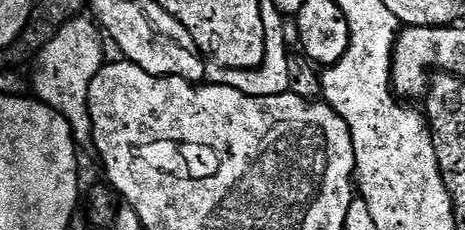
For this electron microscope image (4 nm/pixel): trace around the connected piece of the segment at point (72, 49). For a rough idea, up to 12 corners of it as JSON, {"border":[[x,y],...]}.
{"border":[[91,17],[40,49],[31,93],[92,146],[90,84],[106,64]]}

